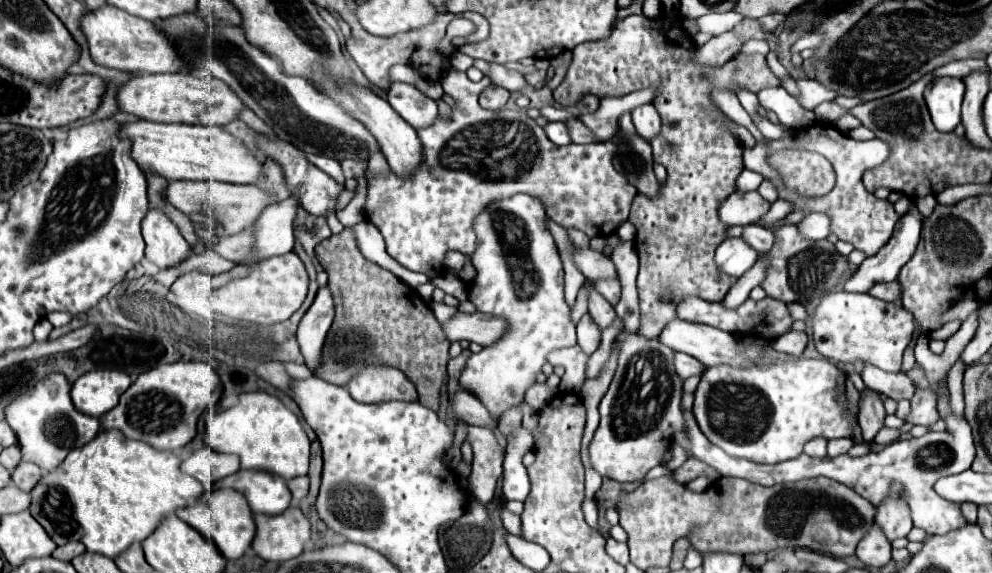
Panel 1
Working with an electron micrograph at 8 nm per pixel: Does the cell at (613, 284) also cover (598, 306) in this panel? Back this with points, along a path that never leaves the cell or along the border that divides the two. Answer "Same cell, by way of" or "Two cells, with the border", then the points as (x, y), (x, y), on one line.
Two cells, with the border (594, 284), (595, 288), (614, 307)

